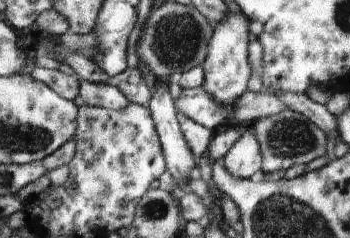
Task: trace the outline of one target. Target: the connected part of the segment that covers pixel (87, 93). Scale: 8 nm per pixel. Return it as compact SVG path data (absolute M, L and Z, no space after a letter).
M79 80L79 96L83 104L92 107L106 108L118 111L129 105L130 100L123 92L108 84L95 84L86 80Z

